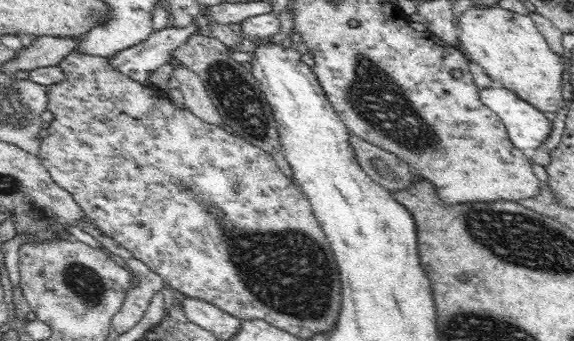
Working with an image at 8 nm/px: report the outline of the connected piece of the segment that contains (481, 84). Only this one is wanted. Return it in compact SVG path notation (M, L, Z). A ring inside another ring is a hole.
M468 60L467 66L469 66L469 72L473 76L475 84L477 84L477 92L479 92L479 98L481 101L493 110L505 128L509 132L509 140L515 144L515 147L519 149L541 149L551 133L551 121L545 116L544 112L540 112L537 108L533 107L527 101L522 100L511 90L505 88L492 88L490 77L485 73L485 69L481 67L474 60Z

